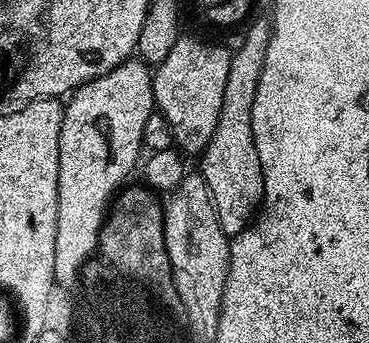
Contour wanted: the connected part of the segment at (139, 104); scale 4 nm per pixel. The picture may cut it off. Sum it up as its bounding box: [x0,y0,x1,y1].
[54,57,154,288]

